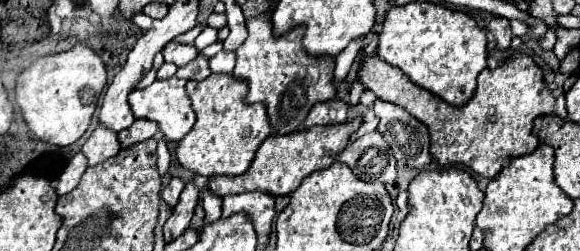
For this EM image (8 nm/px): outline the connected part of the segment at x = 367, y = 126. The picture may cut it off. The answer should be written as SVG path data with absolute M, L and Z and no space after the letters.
M372 109L368 110L366 113L363 125L351 136L351 139L349 139L349 143L352 143L355 141L355 139L363 136L365 133L374 132L377 130L379 120L375 116Z

